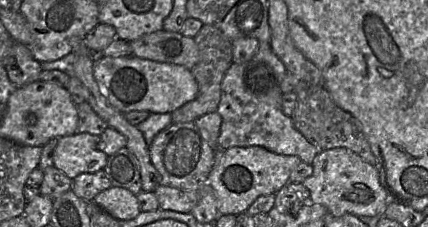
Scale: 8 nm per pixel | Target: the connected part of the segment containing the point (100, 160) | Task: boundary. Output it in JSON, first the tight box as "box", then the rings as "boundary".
{"box":[53,132,107,180],"boundary":[[[76,132],[58,138],[53,166],[73,180],[80,174],[104,169],[107,158],[101,150],[100,136]]]}

